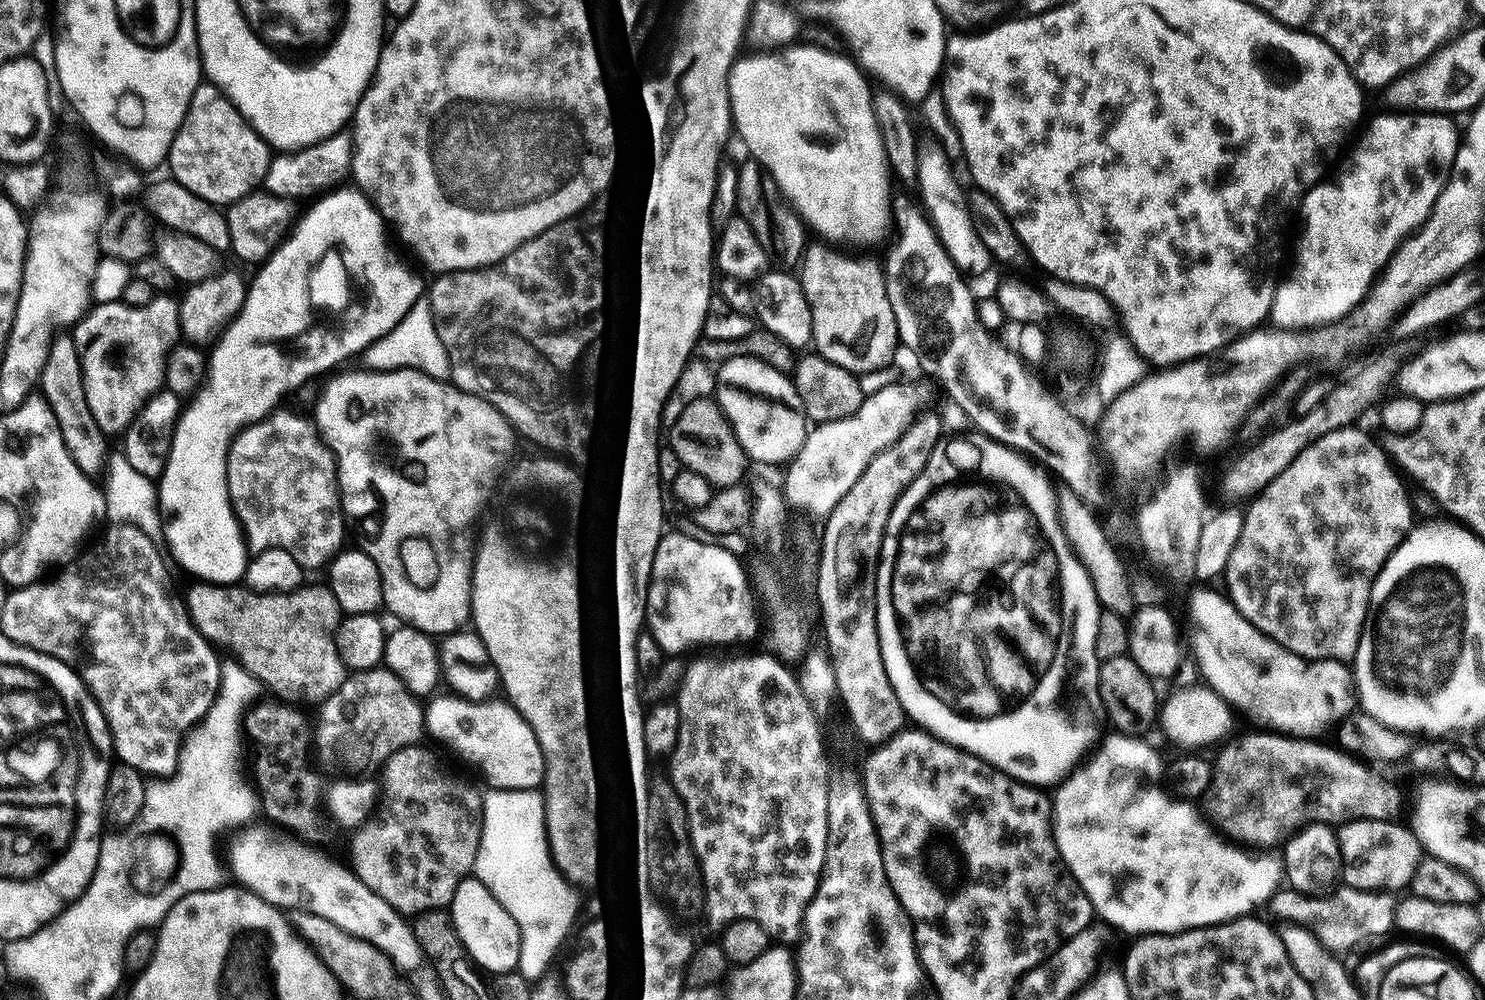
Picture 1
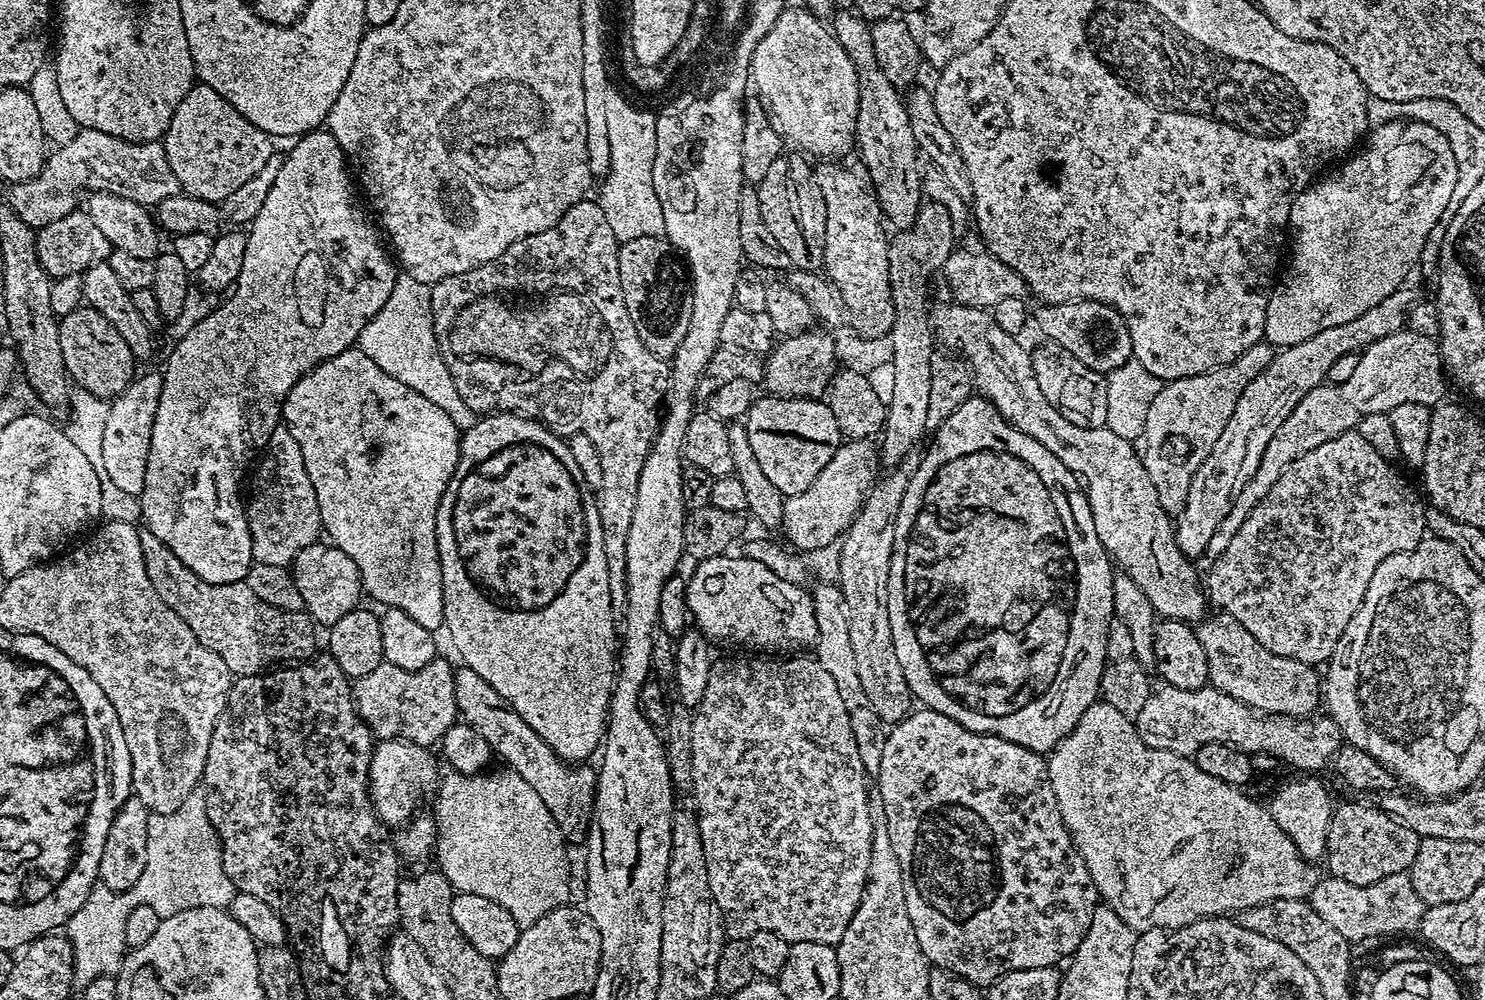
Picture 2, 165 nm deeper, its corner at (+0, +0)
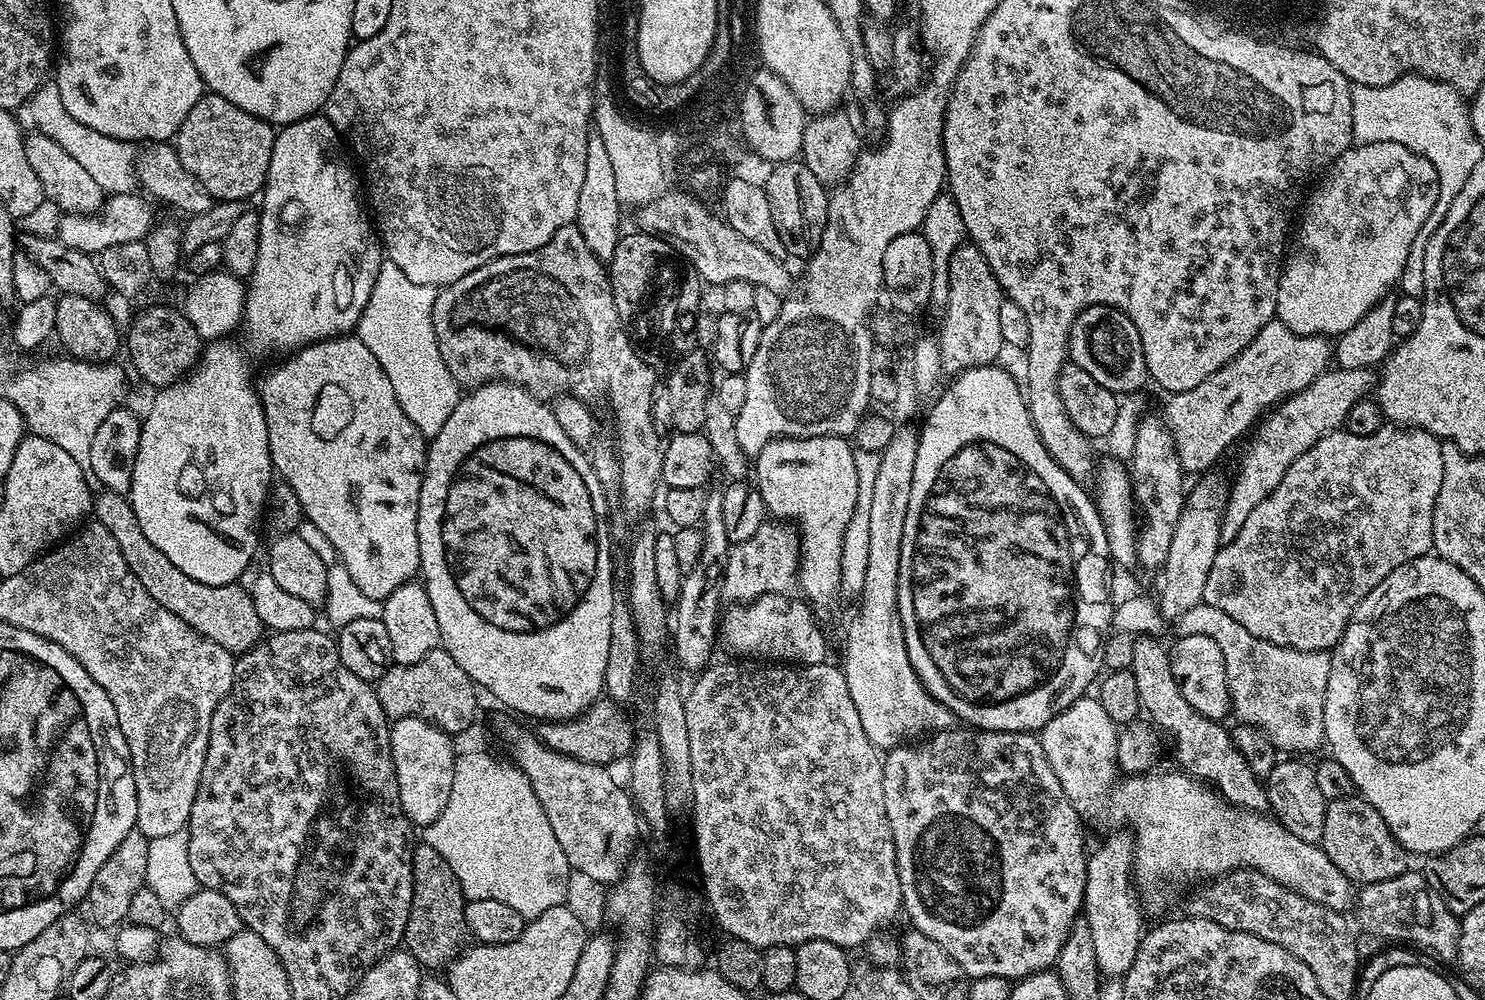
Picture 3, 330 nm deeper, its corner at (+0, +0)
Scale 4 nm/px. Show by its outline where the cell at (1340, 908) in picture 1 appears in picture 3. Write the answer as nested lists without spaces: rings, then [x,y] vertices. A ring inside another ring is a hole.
[[[1409,870],[1386,882],[1363,885],[1355,893],[1354,912],[1355,908],[1356,920],[1362,931],[1372,936],[1385,936],[1388,942],[1413,940],[1417,949],[1429,948],[1444,960],[1456,960],[1456,942],[1460,933],[1458,916],[1447,908],[1446,902],[1428,885],[1419,871]]]

